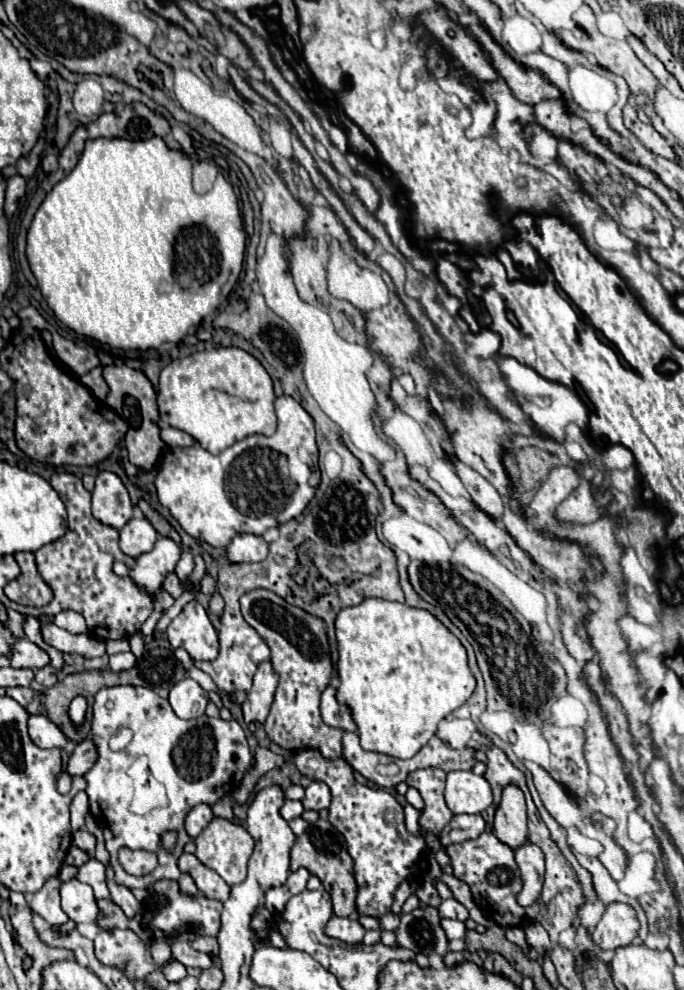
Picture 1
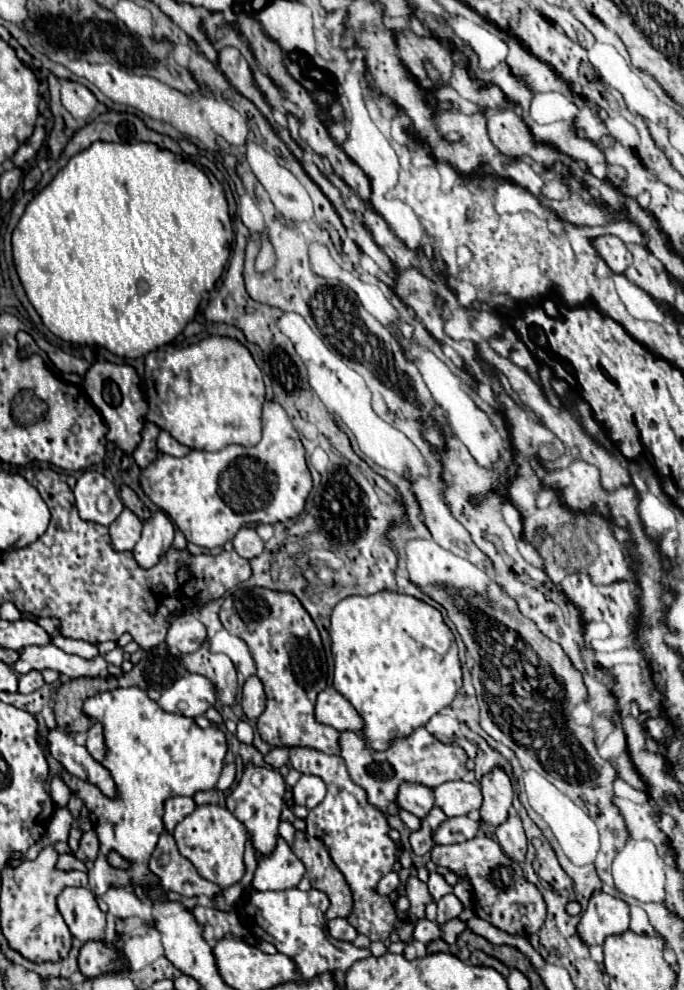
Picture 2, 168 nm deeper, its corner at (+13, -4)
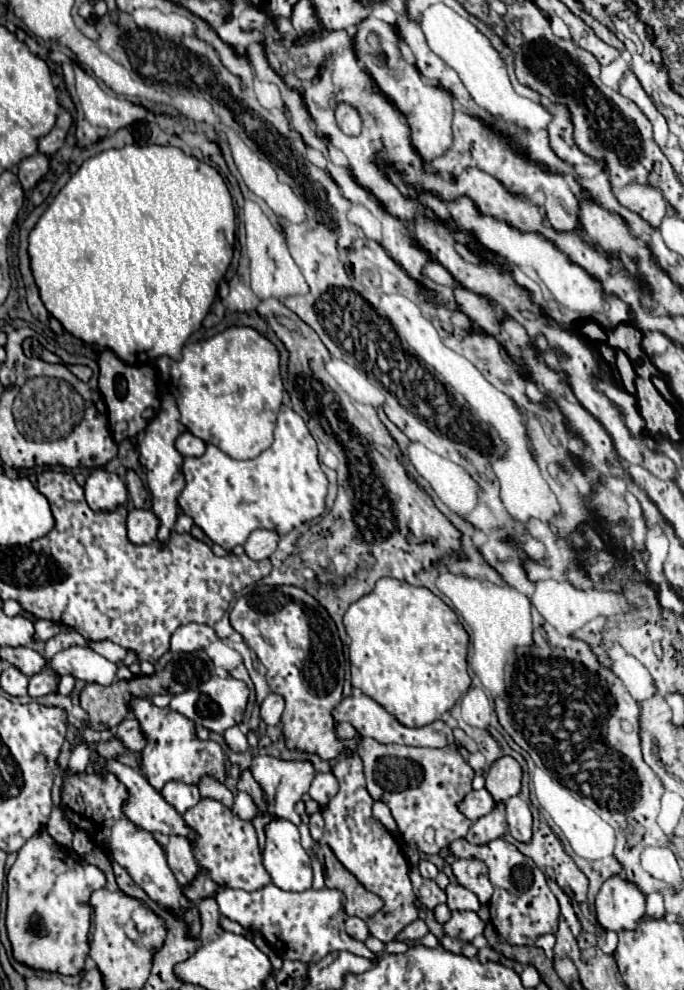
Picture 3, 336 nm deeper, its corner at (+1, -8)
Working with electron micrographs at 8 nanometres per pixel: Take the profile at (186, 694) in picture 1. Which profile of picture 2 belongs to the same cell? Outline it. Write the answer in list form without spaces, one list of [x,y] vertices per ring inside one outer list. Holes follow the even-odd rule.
[[[185,674],[171,688],[167,688],[157,704],[171,714],[181,714],[189,718],[201,716],[215,702],[215,690],[205,676]]]

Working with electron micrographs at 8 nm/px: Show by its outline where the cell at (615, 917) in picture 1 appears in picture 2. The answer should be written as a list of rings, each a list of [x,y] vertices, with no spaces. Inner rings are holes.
[[[595,892],[577,924],[579,938],[587,946],[603,944],[607,936],[629,930],[629,906],[605,892]]]

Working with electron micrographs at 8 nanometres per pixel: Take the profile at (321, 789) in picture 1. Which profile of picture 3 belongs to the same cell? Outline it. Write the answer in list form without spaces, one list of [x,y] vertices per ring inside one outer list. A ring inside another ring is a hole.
[[[317,772],[313,782],[311,782],[311,788],[309,788],[309,796],[319,802],[321,806],[327,804],[327,800],[331,800],[331,796],[335,796],[337,792],[337,780],[331,772]]]

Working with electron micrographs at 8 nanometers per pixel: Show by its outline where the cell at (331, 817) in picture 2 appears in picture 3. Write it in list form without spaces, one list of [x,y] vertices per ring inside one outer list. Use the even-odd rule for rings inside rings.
[[[357,754],[347,756],[339,764],[333,766],[331,770],[335,778],[339,780],[339,792],[329,800],[329,804],[321,810],[323,820],[325,820],[325,830],[323,830],[323,842],[331,846],[339,862],[355,874],[355,878],[371,892],[383,898],[385,906],[373,914],[367,920],[367,928],[371,936],[379,938],[381,942],[391,942],[395,938],[395,932],[399,928],[405,928],[411,924],[419,910],[415,906],[415,894],[411,888],[409,880],[409,864],[393,840],[393,836],[385,830],[385,826],[373,818],[371,814],[371,804],[373,798],[369,796],[365,788],[365,776],[363,776],[363,762]]]

